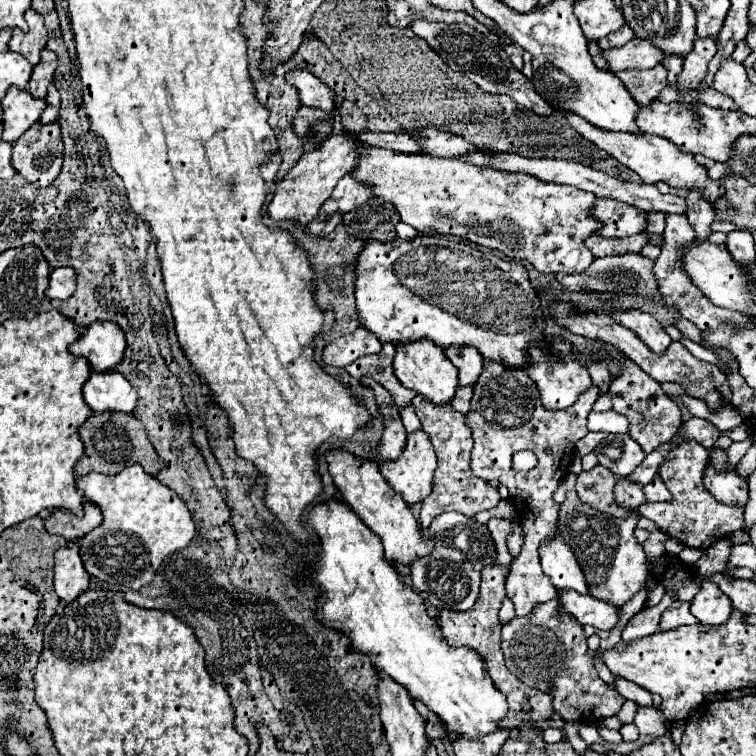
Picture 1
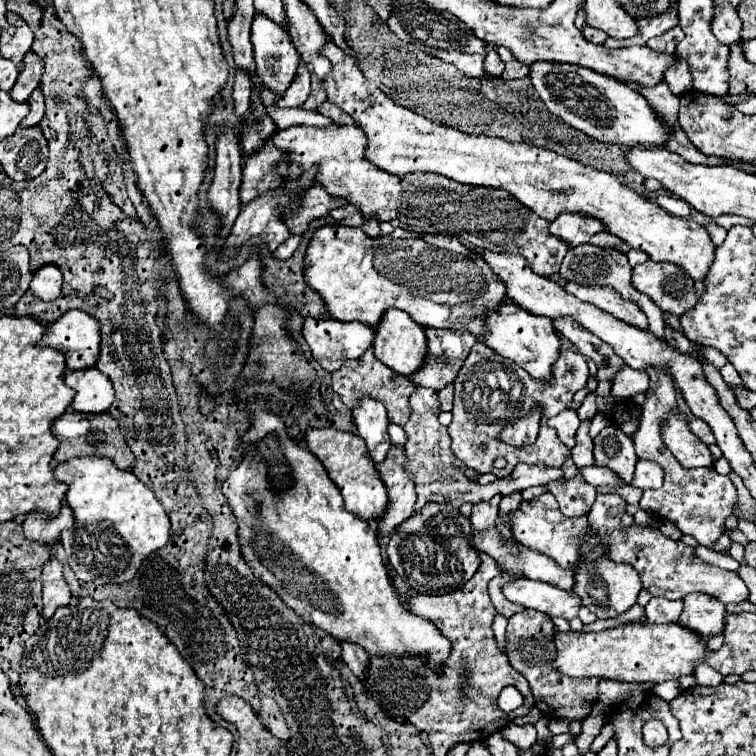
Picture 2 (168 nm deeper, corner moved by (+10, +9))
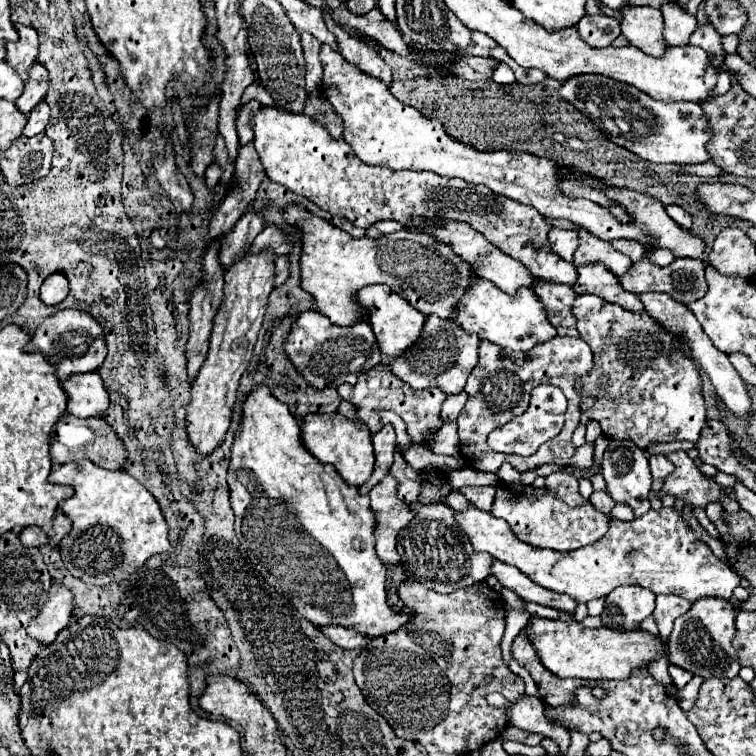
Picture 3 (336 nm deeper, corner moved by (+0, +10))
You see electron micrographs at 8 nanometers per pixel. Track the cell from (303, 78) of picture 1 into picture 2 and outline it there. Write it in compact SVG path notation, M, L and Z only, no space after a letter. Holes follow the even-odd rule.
M256 15L254 23L252 23L252 45L254 45L254 61L256 61L256 75L260 77L262 85L272 89L274 93L284 93L290 83L296 77L298 65L300 65L300 55L294 49L294 45L290 43L290 37L286 33L284 27L276 25L274 21L270 21L266 15Z

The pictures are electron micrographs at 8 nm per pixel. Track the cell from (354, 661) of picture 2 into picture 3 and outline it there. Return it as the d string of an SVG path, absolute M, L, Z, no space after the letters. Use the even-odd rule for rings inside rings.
M320 626L320 630L324 632L324 636L328 636L328 640L332 640L336 646L346 648L346 650L354 650L354 648L362 648L364 646L364 636L356 630L348 630L344 626Z

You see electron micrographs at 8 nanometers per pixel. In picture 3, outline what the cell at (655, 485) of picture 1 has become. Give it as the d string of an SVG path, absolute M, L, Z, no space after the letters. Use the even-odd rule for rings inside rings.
M654 454L650 456L650 470L652 470L652 478L666 478L668 474L672 474L674 464L664 454Z

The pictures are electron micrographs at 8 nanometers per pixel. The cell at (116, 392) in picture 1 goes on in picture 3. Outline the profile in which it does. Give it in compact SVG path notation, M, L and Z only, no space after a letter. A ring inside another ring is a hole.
M96 372L74 374L62 382L62 388L68 396L66 410L78 418L102 416L108 408L108 392L102 384L102 378Z

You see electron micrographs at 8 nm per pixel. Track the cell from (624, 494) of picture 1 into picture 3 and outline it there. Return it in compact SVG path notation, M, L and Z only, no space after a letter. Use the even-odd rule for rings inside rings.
M474 506L468 508L468 512L454 512L454 518L470 536L474 550L488 552L496 560L516 566L542 588L564 592L576 602L602 598L614 588L630 584L648 588L654 594L676 594L690 602L704 596L730 600L734 588L740 584L740 576L726 562L718 560L706 542L698 540L684 520L682 510L676 510L674 506L658 511L650 509L632 522L612 518L608 532L596 544L574 552L556 552L524 544L514 536L506 520L500 520L490 512L480 512Z

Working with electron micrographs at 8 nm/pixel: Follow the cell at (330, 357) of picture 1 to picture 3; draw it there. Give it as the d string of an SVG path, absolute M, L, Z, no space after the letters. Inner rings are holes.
M316 310L302 312L284 342L284 350L292 366L306 378L314 390L338 388L340 384L356 384L358 376L382 362L380 348L368 322L358 320L352 326L336 326Z

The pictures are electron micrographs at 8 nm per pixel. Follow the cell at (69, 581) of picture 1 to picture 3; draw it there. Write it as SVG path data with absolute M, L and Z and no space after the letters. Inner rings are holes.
M54 582L46 604L40 608L38 616L28 626L28 636L40 642L42 646L48 646L56 640L58 632L68 628L72 614L72 594L62 584Z

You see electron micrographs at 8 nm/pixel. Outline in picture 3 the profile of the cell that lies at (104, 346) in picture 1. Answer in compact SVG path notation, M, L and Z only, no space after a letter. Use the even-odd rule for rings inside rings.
M60 310L46 318L32 334L24 352L40 352L54 368L60 380L72 374L94 372L106 358L106 340L100 324L84 310Z

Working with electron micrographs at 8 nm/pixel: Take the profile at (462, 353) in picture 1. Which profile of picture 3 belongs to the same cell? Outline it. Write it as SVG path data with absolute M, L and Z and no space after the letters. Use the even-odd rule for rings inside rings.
M428 316L416 344L412 344L412 348L404 350L400 356L388 360L388 368L392 374L396 374L400 380L416 390L436 386L446 394L460 394L464 390L464 380L476 366L478 344L480 338L464 332L456 322Z

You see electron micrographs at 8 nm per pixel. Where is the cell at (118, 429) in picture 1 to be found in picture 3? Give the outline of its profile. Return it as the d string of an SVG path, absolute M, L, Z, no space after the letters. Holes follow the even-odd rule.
M62 416L58 418L58 422L54 424L52 430L52 446L50 446L50 454L52 454L52 462L64 464L64 462L76 462L82 458L92 460L96 466L106 468L106 470L122 470L124 462L126 462L126 448L124 442L112 432L112 428L100 418L76 418L76 416Z

